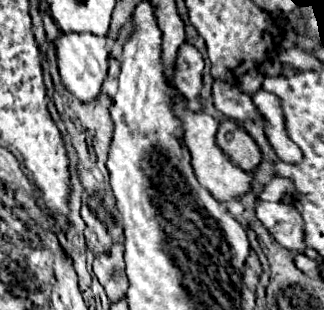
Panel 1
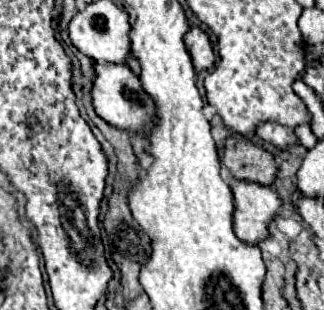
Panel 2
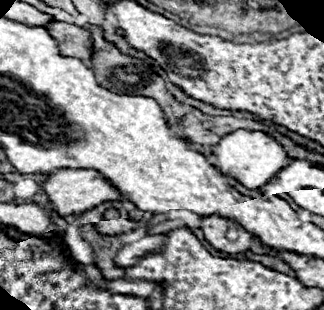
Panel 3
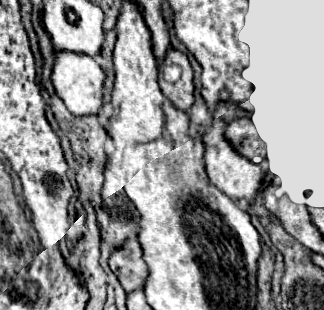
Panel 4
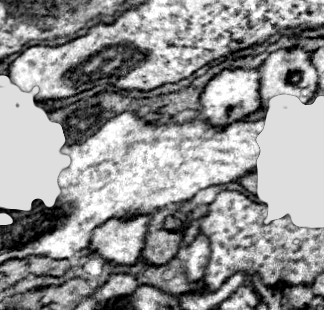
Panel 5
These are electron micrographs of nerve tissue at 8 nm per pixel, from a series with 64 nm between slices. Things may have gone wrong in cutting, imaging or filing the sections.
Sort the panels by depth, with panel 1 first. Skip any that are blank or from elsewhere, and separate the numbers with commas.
1, 4, 3, 5, 2

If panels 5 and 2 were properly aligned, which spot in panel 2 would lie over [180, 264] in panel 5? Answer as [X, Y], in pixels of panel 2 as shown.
[274, 143]

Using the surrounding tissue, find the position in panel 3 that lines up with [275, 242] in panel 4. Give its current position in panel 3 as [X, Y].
[10, 178]

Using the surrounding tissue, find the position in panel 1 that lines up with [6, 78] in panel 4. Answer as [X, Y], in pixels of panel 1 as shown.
[18, 68]

